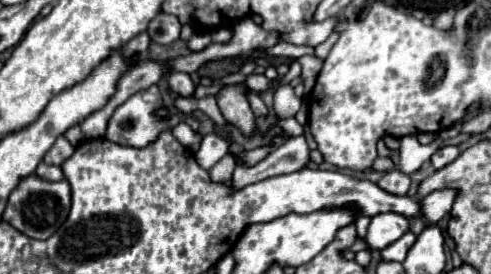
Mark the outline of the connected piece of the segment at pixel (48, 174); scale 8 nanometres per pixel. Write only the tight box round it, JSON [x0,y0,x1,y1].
[35,162,65,182]

